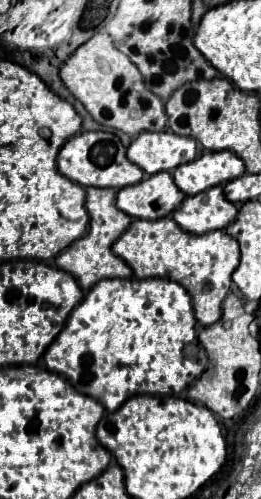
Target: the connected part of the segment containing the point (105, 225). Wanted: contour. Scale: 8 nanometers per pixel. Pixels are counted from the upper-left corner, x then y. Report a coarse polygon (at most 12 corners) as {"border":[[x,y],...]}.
{"border":[[86,188],[88,232],[56,256],[82,290],[130,278],[112,244],[132,218],[116,192]]}

